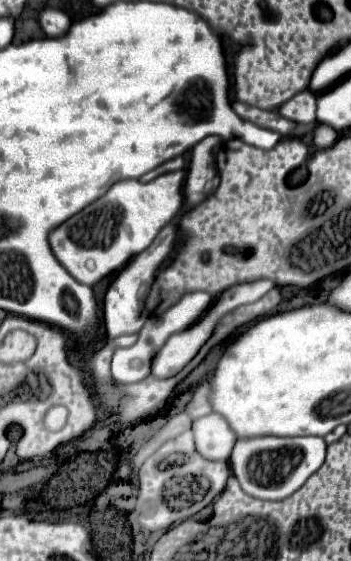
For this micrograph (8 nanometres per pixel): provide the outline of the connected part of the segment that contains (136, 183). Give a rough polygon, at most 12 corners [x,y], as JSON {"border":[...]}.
{"border":[[184,170],[120,180],[56,226],[50,248],[94,286],[182,206]]}

